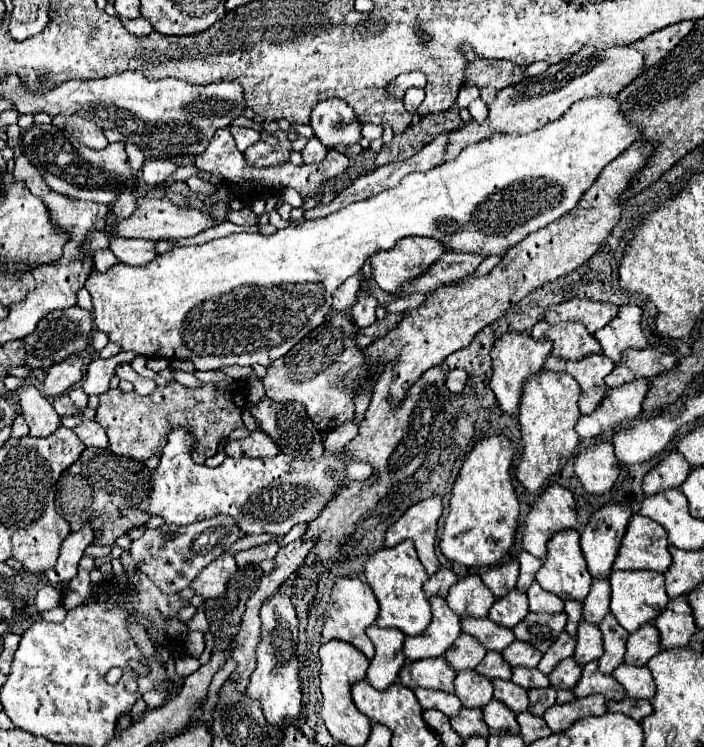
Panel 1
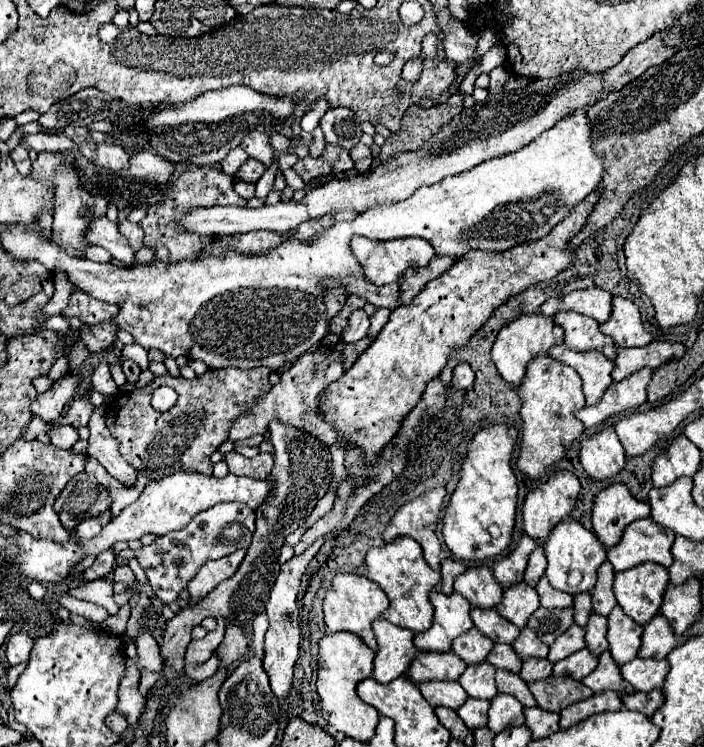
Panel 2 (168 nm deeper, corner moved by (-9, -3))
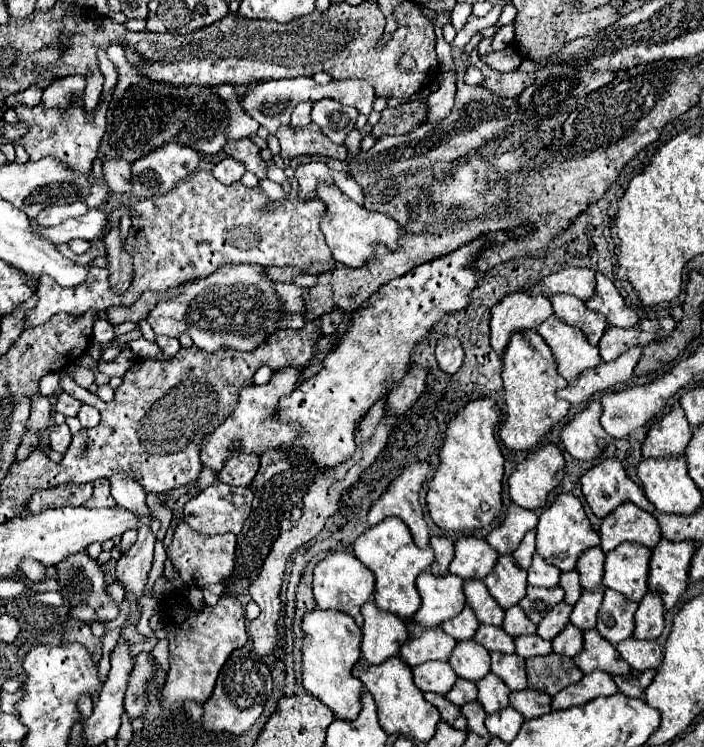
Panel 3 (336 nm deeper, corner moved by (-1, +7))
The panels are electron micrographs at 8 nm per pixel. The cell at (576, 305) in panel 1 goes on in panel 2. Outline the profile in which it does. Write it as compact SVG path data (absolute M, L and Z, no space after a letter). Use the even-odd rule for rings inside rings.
M601 288L575 290L563 298L551 298L541 306L543 316L555 316L557 312L579 312L603 324L611 316L613 294Z

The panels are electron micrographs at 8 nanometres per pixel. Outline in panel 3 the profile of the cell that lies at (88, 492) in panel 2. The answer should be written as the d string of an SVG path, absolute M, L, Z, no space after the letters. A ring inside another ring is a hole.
M59 484L49 490L35 492L31 502L27 504L25 514L39 514L47 508L59 506L83 506L93 494L91 484Z

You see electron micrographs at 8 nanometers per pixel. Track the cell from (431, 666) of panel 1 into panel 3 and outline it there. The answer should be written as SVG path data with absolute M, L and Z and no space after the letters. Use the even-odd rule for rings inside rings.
M407 620L405 624L409 630L409 638L401 646L399 654L409 666L417 666L429 660L449 660L457 642L455 638L445 634L441 626L427 630L425 626L419 626L413 620Z

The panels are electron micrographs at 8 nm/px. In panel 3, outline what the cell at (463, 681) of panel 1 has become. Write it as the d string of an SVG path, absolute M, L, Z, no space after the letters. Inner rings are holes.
M475 640L457 642L449 658L449 664L459 678L477 682L489 674L489 652L483 646L479 646Z

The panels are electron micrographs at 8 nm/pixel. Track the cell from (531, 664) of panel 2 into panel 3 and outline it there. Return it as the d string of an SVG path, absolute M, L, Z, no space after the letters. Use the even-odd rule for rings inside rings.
M525 634L515 638L515 648L521 658L533 658L539 654L551 654L551 642L539 638L537 634Z

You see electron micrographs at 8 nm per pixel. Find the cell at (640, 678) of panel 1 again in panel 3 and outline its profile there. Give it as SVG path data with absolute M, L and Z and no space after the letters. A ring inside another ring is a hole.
M627 638L619 642L617 646L621 658L633 668L633 670L649 670L649 668L659 668L663 652L657 644L657 640L637 640L637 638Z

